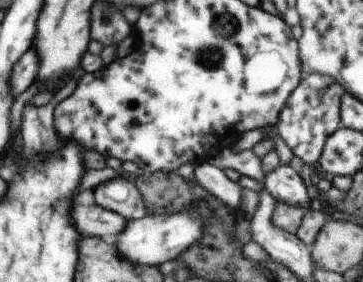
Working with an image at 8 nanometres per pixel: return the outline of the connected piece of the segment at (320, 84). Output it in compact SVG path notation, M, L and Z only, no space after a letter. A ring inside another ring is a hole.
M311 74L304 77L299 86L289 96L287 104L281 108L276 122L276 132L283 138L294 156L301 158L304 164L317 168L325 141L341 124L341 96L346 90L331 76Z

